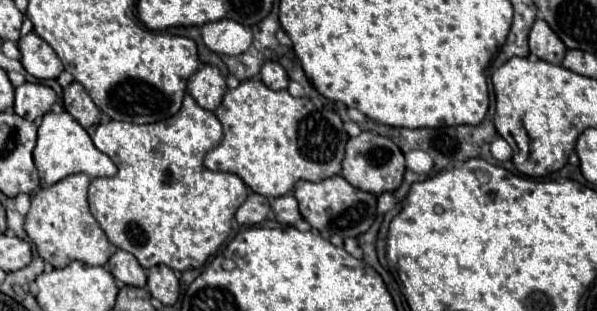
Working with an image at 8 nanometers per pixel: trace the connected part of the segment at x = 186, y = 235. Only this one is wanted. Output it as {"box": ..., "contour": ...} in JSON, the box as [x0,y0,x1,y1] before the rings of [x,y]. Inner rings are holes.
{"box":[88,94,250,272],"contour":[[[190,94],[184,96],[184,104],[178,114],[154,122],[154,124],[132,124],[110,120],[100,124],[92,136],[98,150],[110,156],[118,166],[118,174],[112,178],[94,178],[88,190],[88,204],[92,216],[98,220],[100,228],[108,240],[130,254],[136,256],[140,266],[152,268],[166,264],[176,272],[202,268],[208,256],[216,254],[226,242],[232,218],[238,206],[248,198],[250,188],[244,180],[230,172],[212,172],[204,168],[204,156],[222,142],[222,124],[214,112],[200,108]]]}

